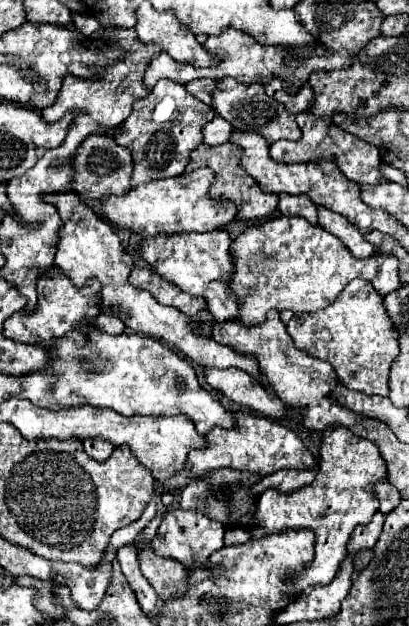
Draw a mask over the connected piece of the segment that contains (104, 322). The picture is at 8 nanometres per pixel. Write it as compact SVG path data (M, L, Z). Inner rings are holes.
M98 315L96 321L98 321L96 327L98 327L100 331L106 331L106 333L122 333L122 331L126 329L120 319L110 317L110 315Z

